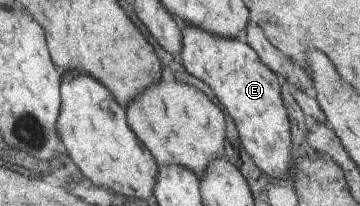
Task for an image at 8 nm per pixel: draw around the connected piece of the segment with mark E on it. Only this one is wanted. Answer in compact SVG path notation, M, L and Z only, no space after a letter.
M185 23L180 26L183 36L180 58L186 70L215 90L217 103L235 120L240 140L258 168L277 180L287 178L292 164L292 132L276 72L262 62L256 50L237 37L212 34Z

